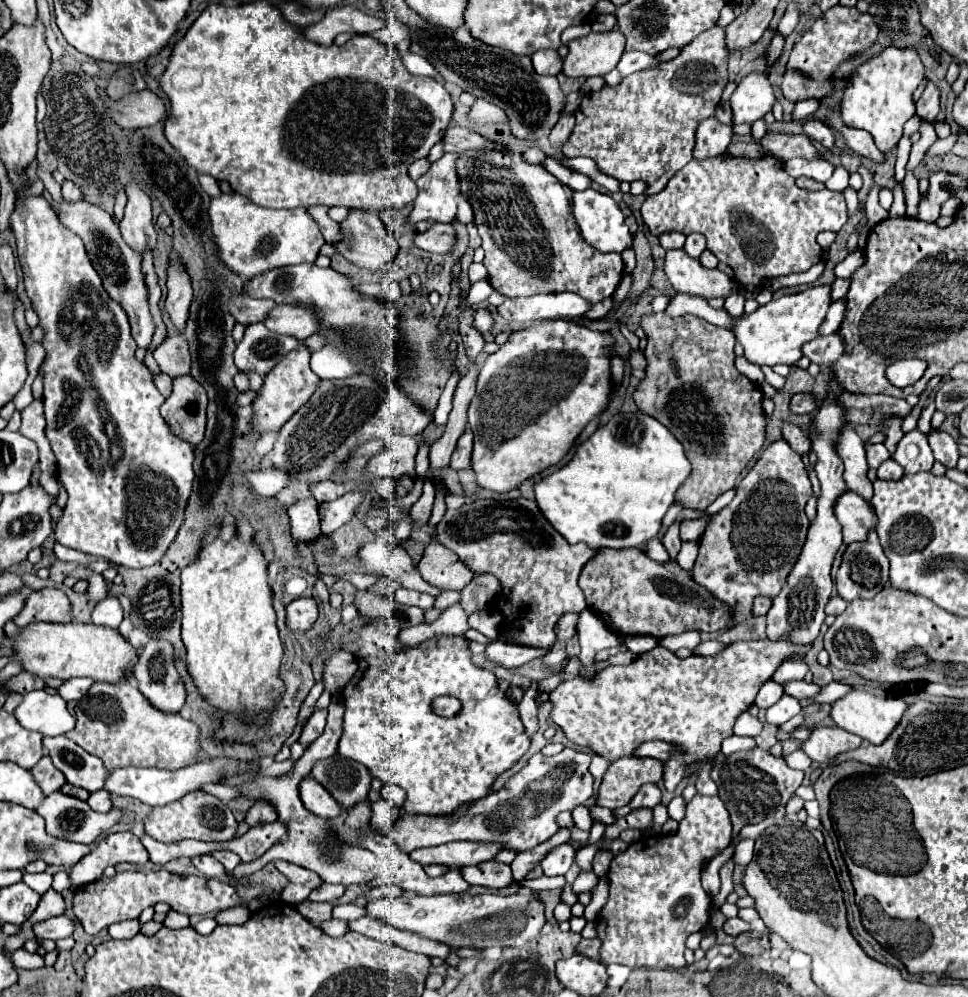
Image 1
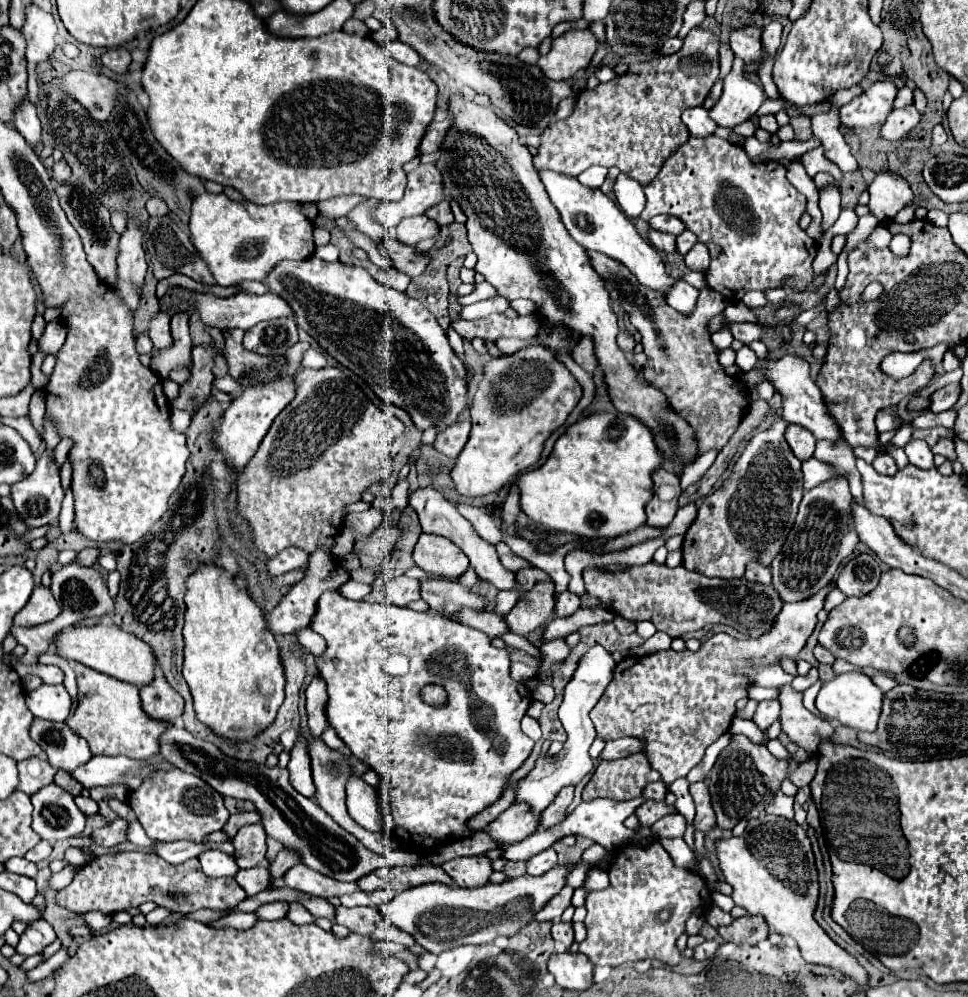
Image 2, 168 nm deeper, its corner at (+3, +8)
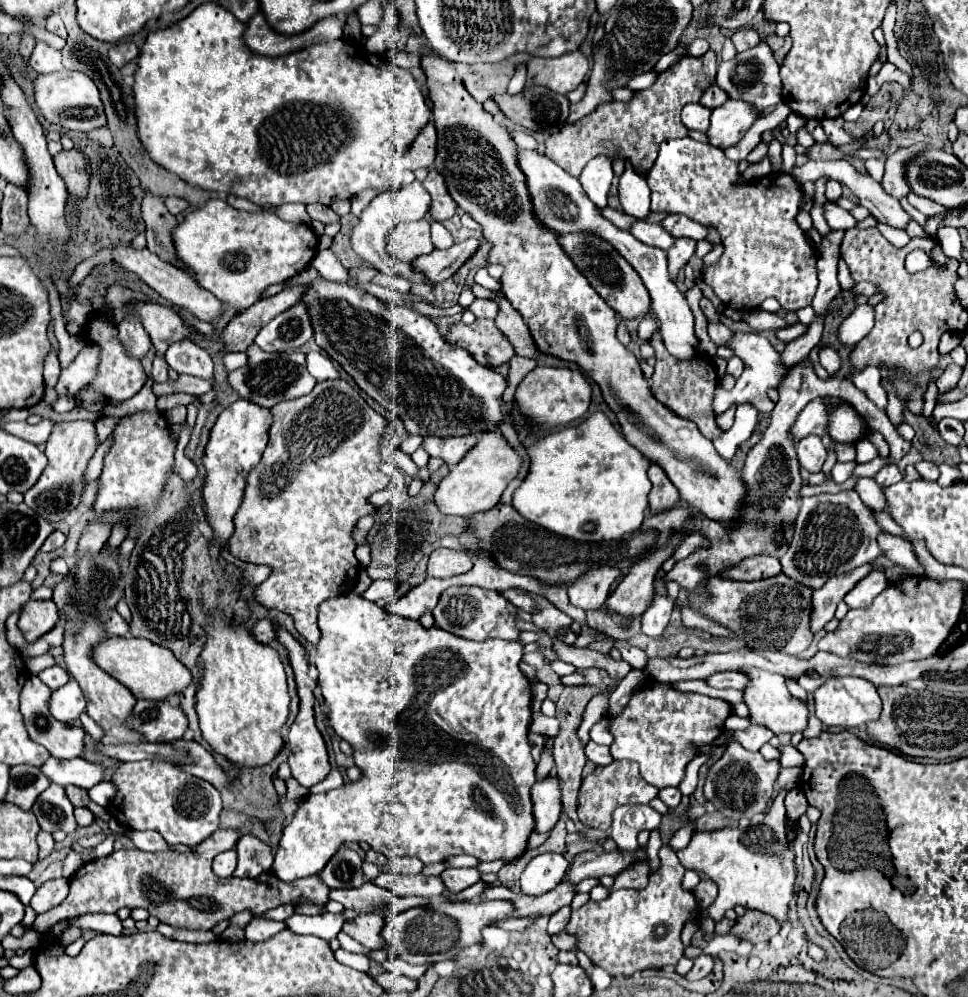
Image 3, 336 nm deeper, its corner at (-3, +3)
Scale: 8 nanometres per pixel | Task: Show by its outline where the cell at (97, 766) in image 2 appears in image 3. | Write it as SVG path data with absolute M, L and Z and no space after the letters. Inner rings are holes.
M50 757L44 765L42 765L44 775L52 781L58 783L62 787L66 785L76 785L82 789L92 789L94 785L104 781L106 775L106 767L102 763L90 763L86 759L70 759L70 761L60 761Z

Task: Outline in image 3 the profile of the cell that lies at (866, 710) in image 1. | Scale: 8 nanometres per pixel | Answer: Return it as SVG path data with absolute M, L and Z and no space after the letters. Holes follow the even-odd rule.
M832 677L820 689L814 691L816 717L826 725L838 725L842 729L852 729L876 721L882 711L882 701L876 687L860 677Z

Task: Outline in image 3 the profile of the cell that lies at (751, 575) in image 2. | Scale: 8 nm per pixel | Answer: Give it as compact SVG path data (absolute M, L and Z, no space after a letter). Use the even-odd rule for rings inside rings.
M756 555L756 557L744 559L732 571L721 576L736 579L736 581L760 581L760 579L770 579L778 573L780 573L780 563L776 557Z

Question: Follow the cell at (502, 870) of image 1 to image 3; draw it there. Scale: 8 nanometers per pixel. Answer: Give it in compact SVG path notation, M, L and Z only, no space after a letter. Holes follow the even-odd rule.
M444 869L440 879L444 881L450 893L460 893L466 887L480 881L480 871L478 869Z

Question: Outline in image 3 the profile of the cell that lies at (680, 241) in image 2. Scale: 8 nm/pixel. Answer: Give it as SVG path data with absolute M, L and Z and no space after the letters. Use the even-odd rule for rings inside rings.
M688 237L676 239L676 243L670 247L670 251L668 251L668 263L670 263L670 275L672 275L672 279L676 279L678 269L684 267L688 263L688 259L694 255L694 249L696 249L696 241L688 239Z

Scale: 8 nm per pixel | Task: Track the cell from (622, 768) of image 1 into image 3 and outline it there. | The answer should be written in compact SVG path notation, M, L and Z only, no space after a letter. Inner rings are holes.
M614 761L606 767L596 767L594 773L590 773L582 779L582 787L578 793L578 815L584 825L608 831L610 823L612 823L612 813L616 807L628 805L628 803L644 805L644 803L650 803L654 797L658 797L658 789L640 777L638 763Z

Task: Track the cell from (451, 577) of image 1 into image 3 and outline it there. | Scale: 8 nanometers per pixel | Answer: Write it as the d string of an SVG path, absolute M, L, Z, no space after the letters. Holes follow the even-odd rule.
M436 549L430 553L428 559L428 577L438 577L438 579L448 579L460 573L466 573L472 569L472 559L468 557L466 551L456 551L456 549Z

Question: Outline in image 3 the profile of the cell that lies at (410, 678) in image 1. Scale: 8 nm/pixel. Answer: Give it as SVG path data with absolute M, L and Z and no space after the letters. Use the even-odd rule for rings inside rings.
M350 591L348 595L338 595L336 599L326 599L318 607L318 627L322 631L322 639L316 647L314 665L318 669L318 685L322 689L322 697L328 707L328 723L344 741L348 741L354 749L354 763L362 769L362 779L354 783L346 783L340 789L332 789L320 795L308 795L300 805L290 823L282 831L280 847L274 857L272 873L286 883L296 879L304 879L316 875L324 869L328 859L338 851L340 845L346 843L360 843L366 841L374 851L380 851L388 857L418 857L422 863L438 863L452 855L474 855L480 861L494 861L494 859L508 859L522 855L526 851L526 841L534 831L532 819L532 803L530 803L530 787L536 783L536 761L530 755L528 745L528 727L532 719L532 687L526 675L520 671L522 659L522 645L518 641L504 641L504 639L484 639L484 641L468 641L452 635L440 627L424 627L420 621L396 617L390 611L380 609L376 603L366 601L362 595ZM452 725L490 725L490 733L482 739L478 733L470 733L466 729L452 729Z

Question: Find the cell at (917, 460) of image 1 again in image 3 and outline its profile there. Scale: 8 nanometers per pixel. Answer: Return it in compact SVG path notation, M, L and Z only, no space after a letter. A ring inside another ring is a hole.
M918 461L914 467L918 469L918 473L920 473L926 481L936 481L936 479L938 479L938 467L936 467L934 463L930 463L930 461Z

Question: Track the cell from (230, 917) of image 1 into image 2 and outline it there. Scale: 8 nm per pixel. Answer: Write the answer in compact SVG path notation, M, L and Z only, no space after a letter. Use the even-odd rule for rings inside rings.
M198 910L198 912L192 912L192 914L186 914L184 918L192 918L196 922L202 922L202 924L210 924L218 918L222 918L224 912L212 912L212 910Z

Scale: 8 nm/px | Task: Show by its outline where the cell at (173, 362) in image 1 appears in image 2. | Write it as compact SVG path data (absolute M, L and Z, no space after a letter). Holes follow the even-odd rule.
M158 312L154 314L154 318L150 320L148 326L148 334L152 338L154 344L168 344L168 334L170 334L171 317L166 312Z

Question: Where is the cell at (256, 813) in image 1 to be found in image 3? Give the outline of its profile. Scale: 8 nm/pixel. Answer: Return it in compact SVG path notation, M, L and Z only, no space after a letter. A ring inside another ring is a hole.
M218 829L212 837L200 843L190 853L146 853L140 849L114 851L108 857L100 857L82 865L70 879L68 897L48 913L40 913L34 921L38 933L46 931L60 919L72 919L84 913L116 913L120 907L142 907L160 923L188 929L212 929L216 923L230 919L232 915L250 909L260 915L278 905L294 903L298 897L306 897L318 905L326 905L328 887L318 875L282 883L276 875L266 873L264 879L256 881L230 881L220 879L212 873L212 859L226 849L232 849L240 839L236 829Z

